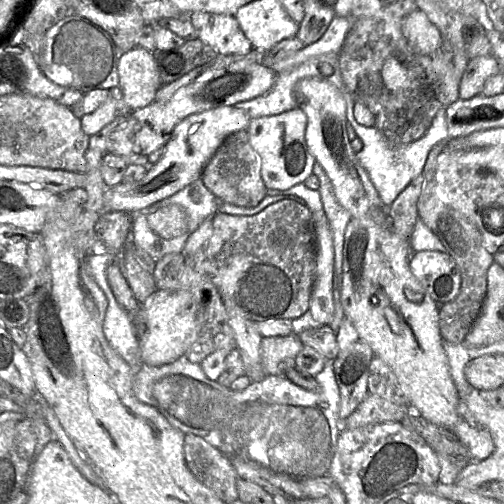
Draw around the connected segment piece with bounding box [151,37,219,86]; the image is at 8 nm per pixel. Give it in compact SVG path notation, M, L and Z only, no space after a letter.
M198 37L186 40L180 47L171 50L157 49L151 53L154 54L162 86L177 81L192 70L210 63L219 55Z

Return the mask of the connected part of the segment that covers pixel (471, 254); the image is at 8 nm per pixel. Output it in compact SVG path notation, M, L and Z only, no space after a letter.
M446 140L434 146L428 154L423 168L424 182L418 200L418 219L440 239L446 252L454 260L461 275L461 285L458 295L451 302L439 306L439 327L444 342L461 343L472 329L479 317L487 292L488 270L493 264L492 253L484 246L481 235L474 225L462 213L445 204L436 193L437 159L447 147Z

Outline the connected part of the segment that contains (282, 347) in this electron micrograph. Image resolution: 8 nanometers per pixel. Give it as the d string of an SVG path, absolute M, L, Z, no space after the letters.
M299 334L287 336L263 337L261 340L261 360L268 376L285 376L285 373L295 367L296 357L303 347Z

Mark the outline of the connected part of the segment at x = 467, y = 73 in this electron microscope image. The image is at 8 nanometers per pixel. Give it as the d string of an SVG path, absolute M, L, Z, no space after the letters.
M493 55L478 56L468 60L459 89L459 99L466 100L481 94L486 81L499 69L500 65Z

